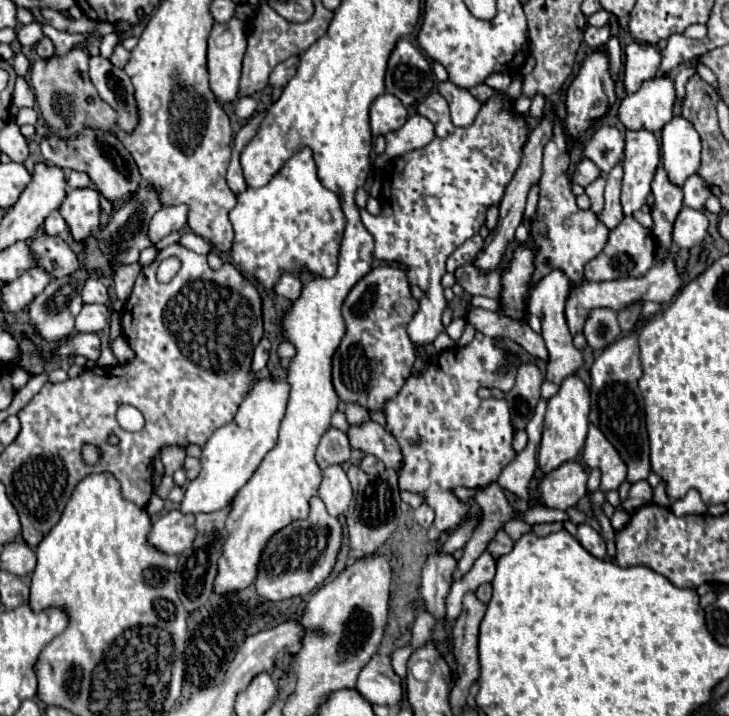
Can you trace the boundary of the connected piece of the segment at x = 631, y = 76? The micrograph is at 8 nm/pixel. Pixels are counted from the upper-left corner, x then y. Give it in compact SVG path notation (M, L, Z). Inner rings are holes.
M632 42L626 46L624 64L624 86L628 92L636 92L642 82L652 80L660 66L660 54L650 44Z

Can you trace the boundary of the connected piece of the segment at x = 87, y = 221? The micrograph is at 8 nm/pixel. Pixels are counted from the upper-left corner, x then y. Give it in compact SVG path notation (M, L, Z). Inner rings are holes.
M94 188L68 190L60 214L66 220L72 238L76 242L84 242L94 228L100 224L100 194Z

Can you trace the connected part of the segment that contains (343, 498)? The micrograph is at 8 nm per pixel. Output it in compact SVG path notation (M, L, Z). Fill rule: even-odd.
M334 464L324 470L324 478L322 478L318 496L326 504L326 508L332 516L342 516L348 510L350 500L352 500L352 488L350 488L350 482L348 482L342 466Z

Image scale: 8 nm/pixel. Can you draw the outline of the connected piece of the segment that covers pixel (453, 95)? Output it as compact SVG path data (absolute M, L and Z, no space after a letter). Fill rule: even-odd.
M448 80L448 82L438 84L438 92L450 104L450 116L452 116L454 126L464 128L464 126L470 126L474 122L474 118L478 116L482 104L466 88L460 88L460 86L456 86Z

